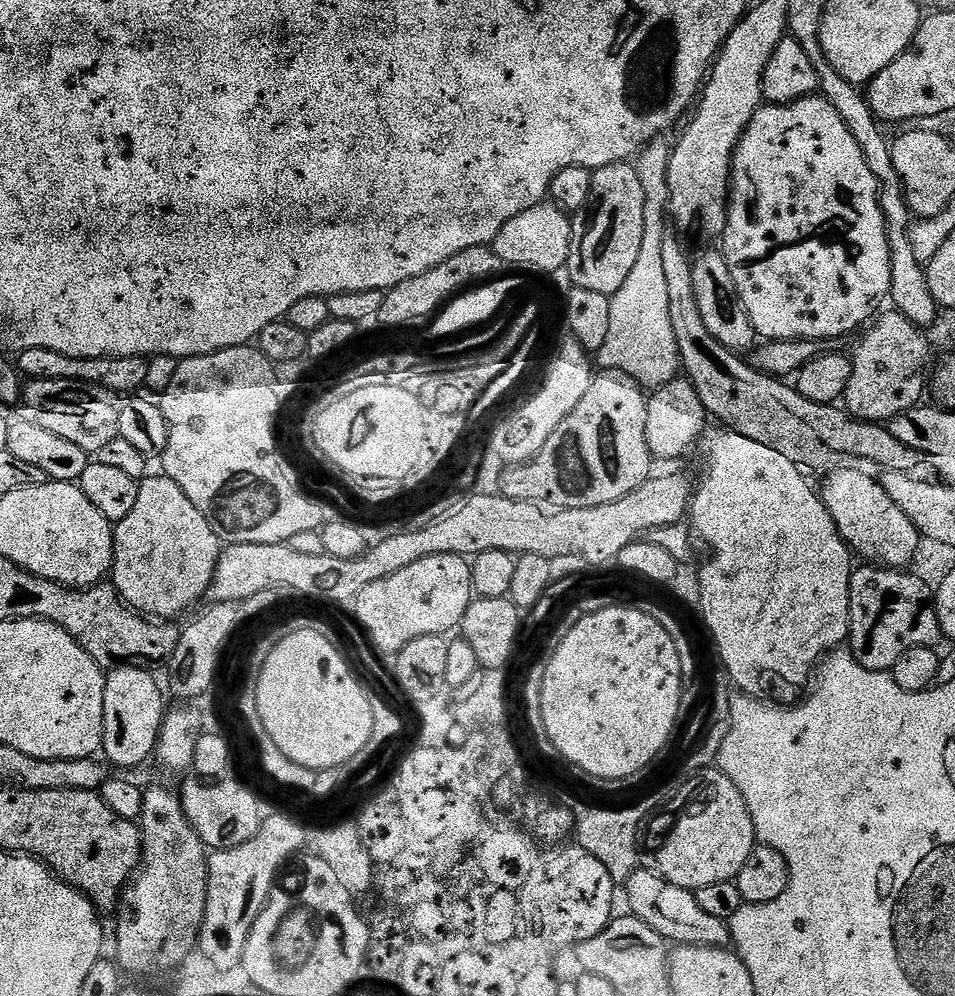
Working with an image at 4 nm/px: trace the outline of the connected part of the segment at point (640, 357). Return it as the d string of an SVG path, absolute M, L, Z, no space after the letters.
M658 134L645 147L641 148L634 160L634 167L638 178L642 182L642 190L646 190L646 230L642 238L642 250L638 250L638 260L630 270L630 276L622 282L622 286L611 296L610 330L606 334L606 342L599 348L599 367L604 370L624 372L633 376L645 389L655 390L665 379L664 368L669 368L672 374L679 373L682 365L678 342L674 338L674 326L670 320L670 293L666 286L666 273L662 266L662 242L666 225L666 205L668 202L668 171L672 157L672 144L664 141L665 137Z

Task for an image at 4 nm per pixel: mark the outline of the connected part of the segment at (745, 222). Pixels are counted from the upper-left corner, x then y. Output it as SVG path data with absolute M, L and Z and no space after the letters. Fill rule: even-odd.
M805 94L787 102L768 102L752 115L752 121L740 135L740 141L736 143L736 152L732 155L732 187L728 198L728 221L724 227L722 243L724 243L722 255L730 265L730 274L734 278L737 297L748 312L750 322L754 326L757 337L760 338L819 340L818 338L826 336L836 336L856 327L868 315L871 317L877 311L876 303L883 296L885 299L891 293L890 246L880 205L880 187L874 178L874 170L866 166L862 146L858 146L846 122L842 122L842 114L838 114L838 110L831 102L825 100L823 95Z

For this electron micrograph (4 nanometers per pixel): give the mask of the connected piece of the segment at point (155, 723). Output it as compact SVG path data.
M116 666L105 675L102 698L102 756L109 765L136 768L156 751L156 740L166 715L160 684L144 666Z

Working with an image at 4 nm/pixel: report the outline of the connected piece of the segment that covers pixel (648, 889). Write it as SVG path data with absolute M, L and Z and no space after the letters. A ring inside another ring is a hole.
M643 866L629 874L626 889L633 914L658 935L673 940L673 945L723 948L729 943L729 925L718 918L710 918L710 914L706 914L706 910L698 906L695 891L674 886L657 876L655 871L648 869L647 872Z

